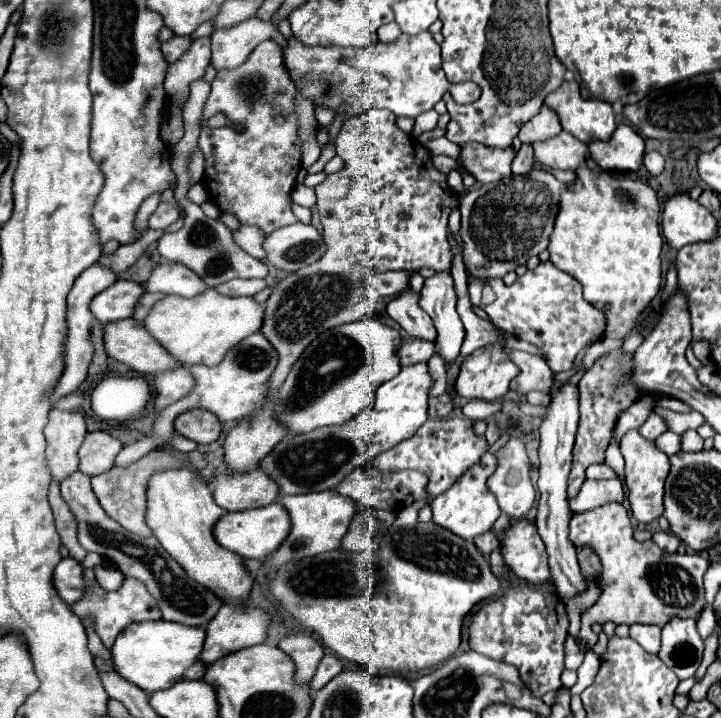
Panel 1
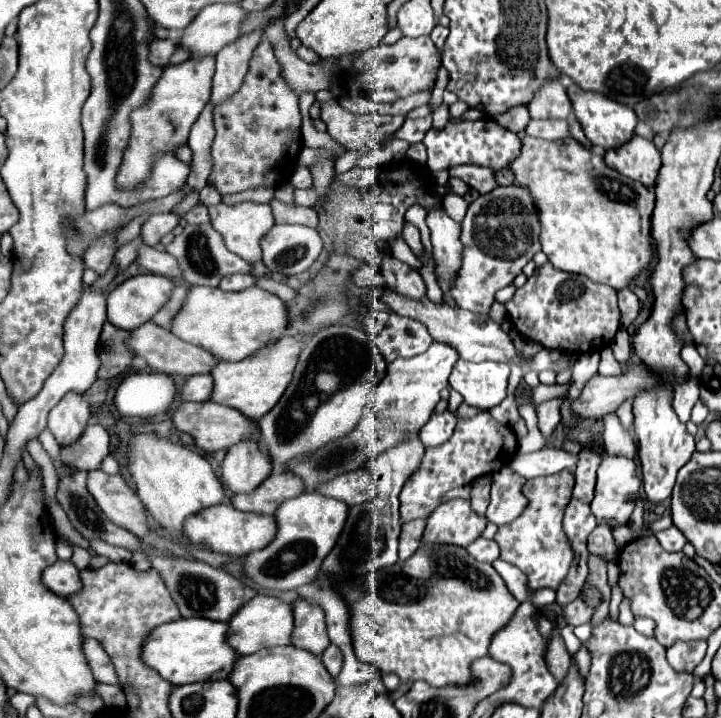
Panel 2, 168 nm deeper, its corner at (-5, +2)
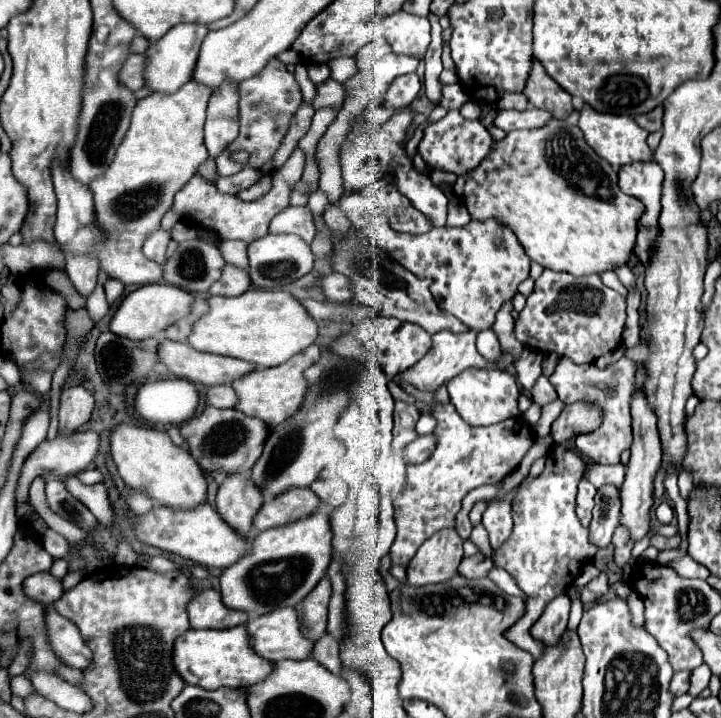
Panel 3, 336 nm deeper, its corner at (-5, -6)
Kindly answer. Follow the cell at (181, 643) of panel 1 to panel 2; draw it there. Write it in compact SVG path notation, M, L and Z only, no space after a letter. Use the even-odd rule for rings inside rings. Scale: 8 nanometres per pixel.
M180 618L152 630L144 644L144 662L174 686L224 680L230 676L240 654L228 646L228 622L208 622L206 618Z

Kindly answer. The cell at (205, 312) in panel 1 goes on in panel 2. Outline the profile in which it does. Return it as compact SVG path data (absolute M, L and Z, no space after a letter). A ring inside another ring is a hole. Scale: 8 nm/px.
M192 286L182 310L172 320L172 334L190 342L194 346L202 346L212 352L220 360L236 362L254 354L254 350L262 350L276 342L288 328L288 310L286 304L272 292L266 292L258 286L240 292L224 292L220 288L210 286Z

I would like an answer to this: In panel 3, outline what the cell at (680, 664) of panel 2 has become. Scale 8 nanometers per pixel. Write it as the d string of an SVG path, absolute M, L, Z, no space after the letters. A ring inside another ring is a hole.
M680 670L680 672L674 674L674 678L670 682L672 694L680 696L680 694L688 692L688 688L690 688L690 674L692 674L692 670Z

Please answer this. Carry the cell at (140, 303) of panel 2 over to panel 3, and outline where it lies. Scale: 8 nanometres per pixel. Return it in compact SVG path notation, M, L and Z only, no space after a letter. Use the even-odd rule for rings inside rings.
M170 284L140 286L134 292L130 292L118 306L116 314L110 320L110 332L132 340L146 340L162 332L166 326L174 324L176 320L184 318L190 312L190 304L192 304L192 294L184 290L176 290L176 286L170 286Z

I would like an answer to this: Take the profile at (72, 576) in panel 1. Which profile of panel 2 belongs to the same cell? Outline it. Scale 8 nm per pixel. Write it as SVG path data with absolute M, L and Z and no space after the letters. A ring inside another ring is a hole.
M56 560L52 566L48 566L42 572L42 582L48 590L52 590L58 596L70 596L80 590L80 572L72 562Z

